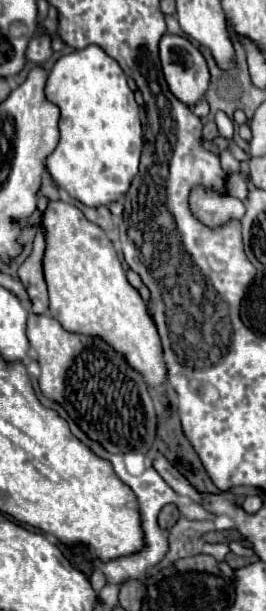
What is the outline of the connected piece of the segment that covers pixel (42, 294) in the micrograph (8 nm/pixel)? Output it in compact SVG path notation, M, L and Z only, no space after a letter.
M42 226L36 228L34 238L34 250L28 256L28 260L18 268L18 276L32 300L32 312L34 314L46 314L48 312L48 292L44 282L44 268L42 258L46 252L46 232Z

